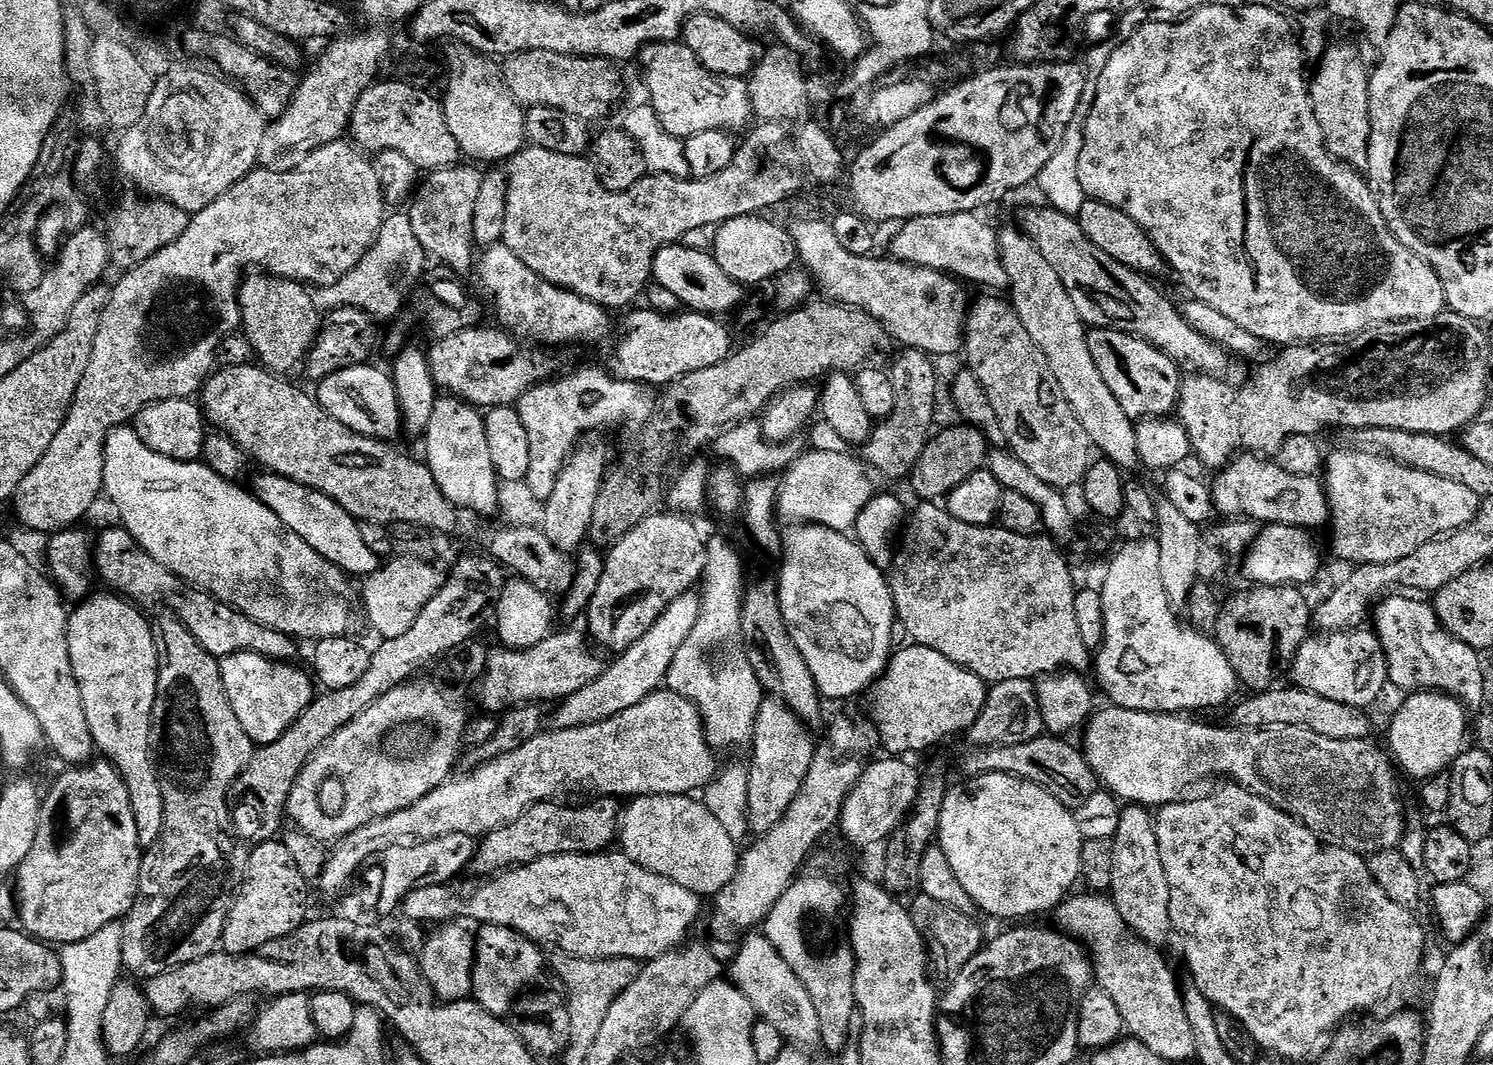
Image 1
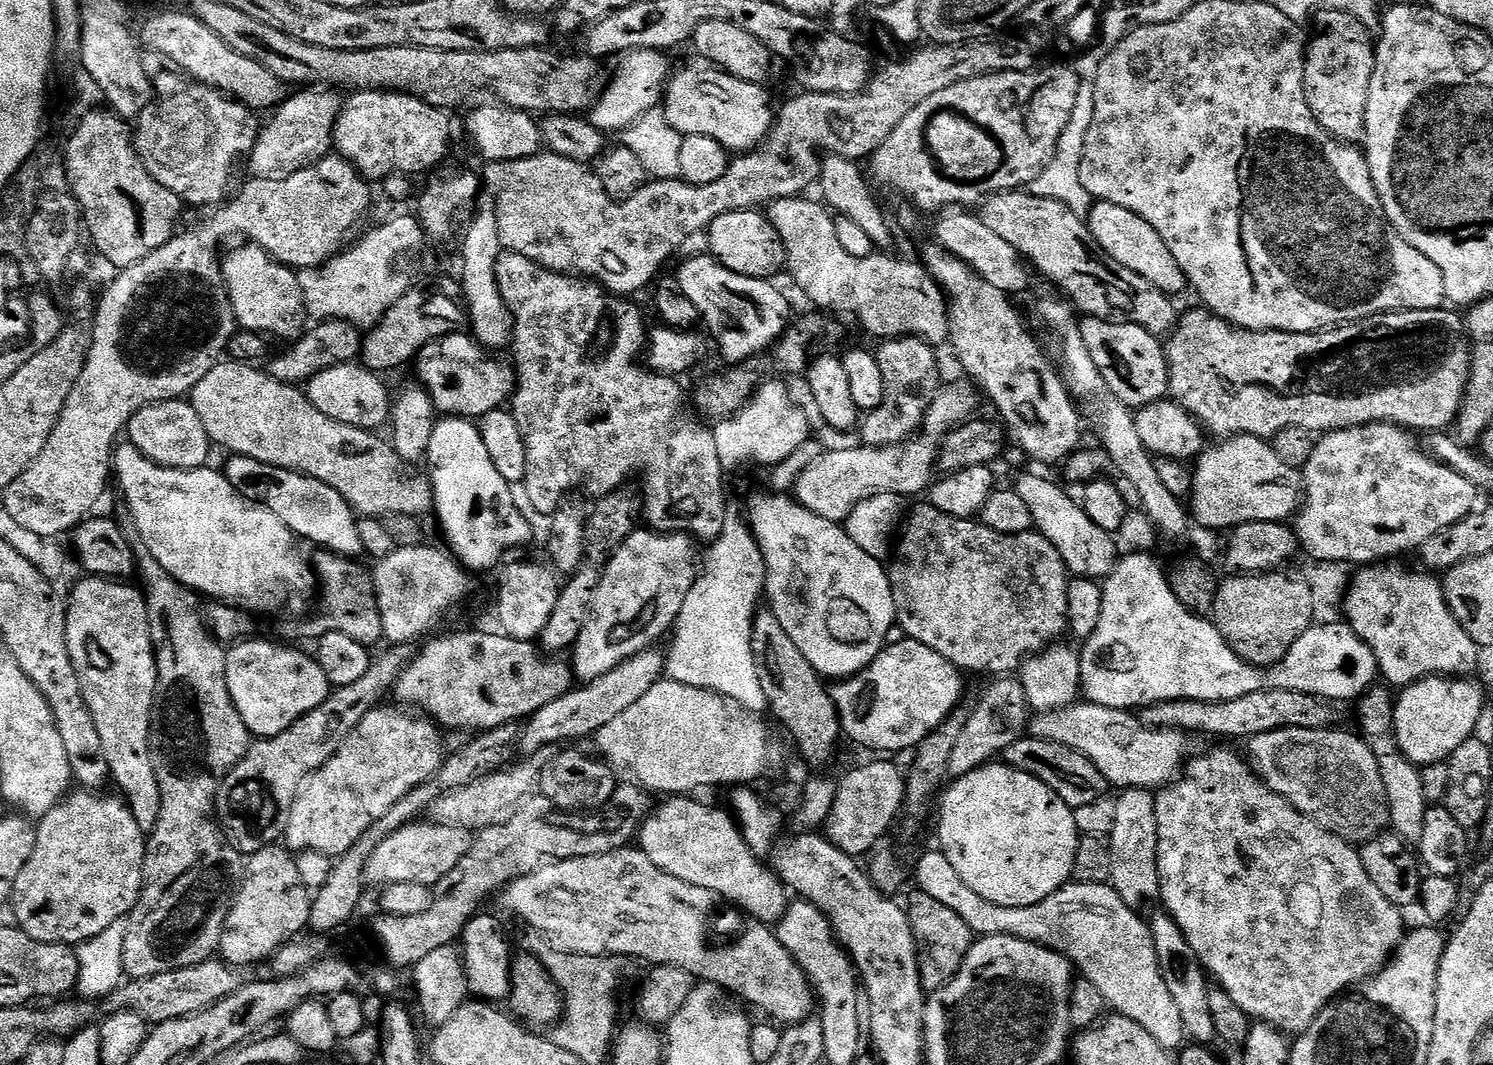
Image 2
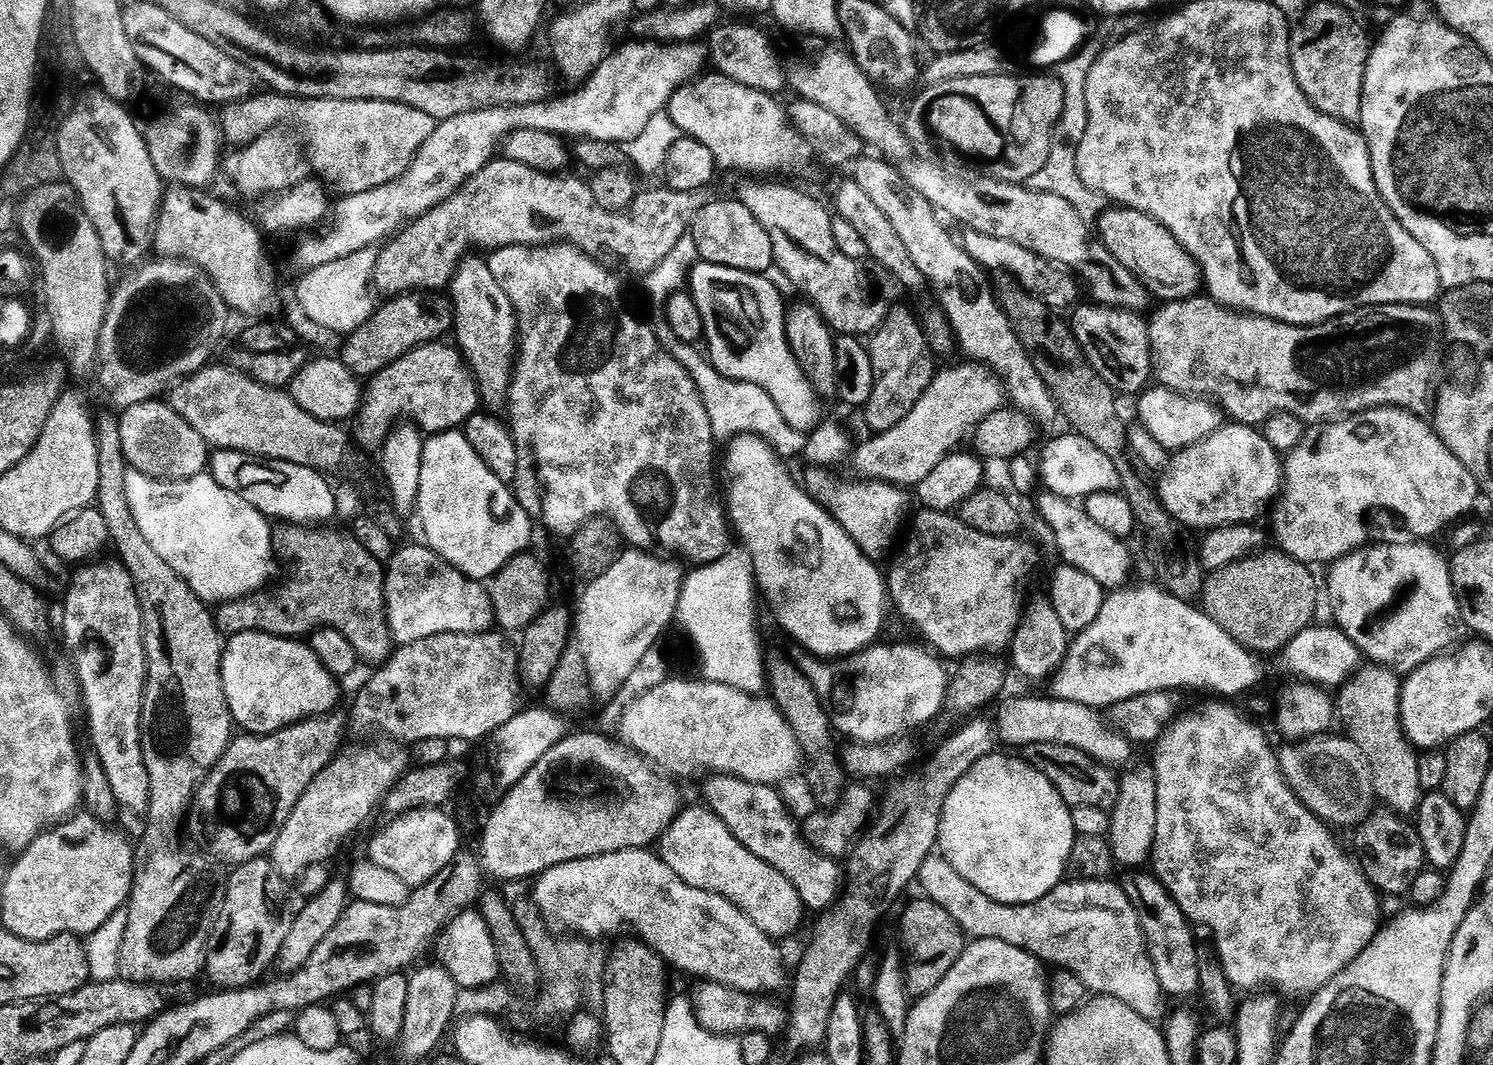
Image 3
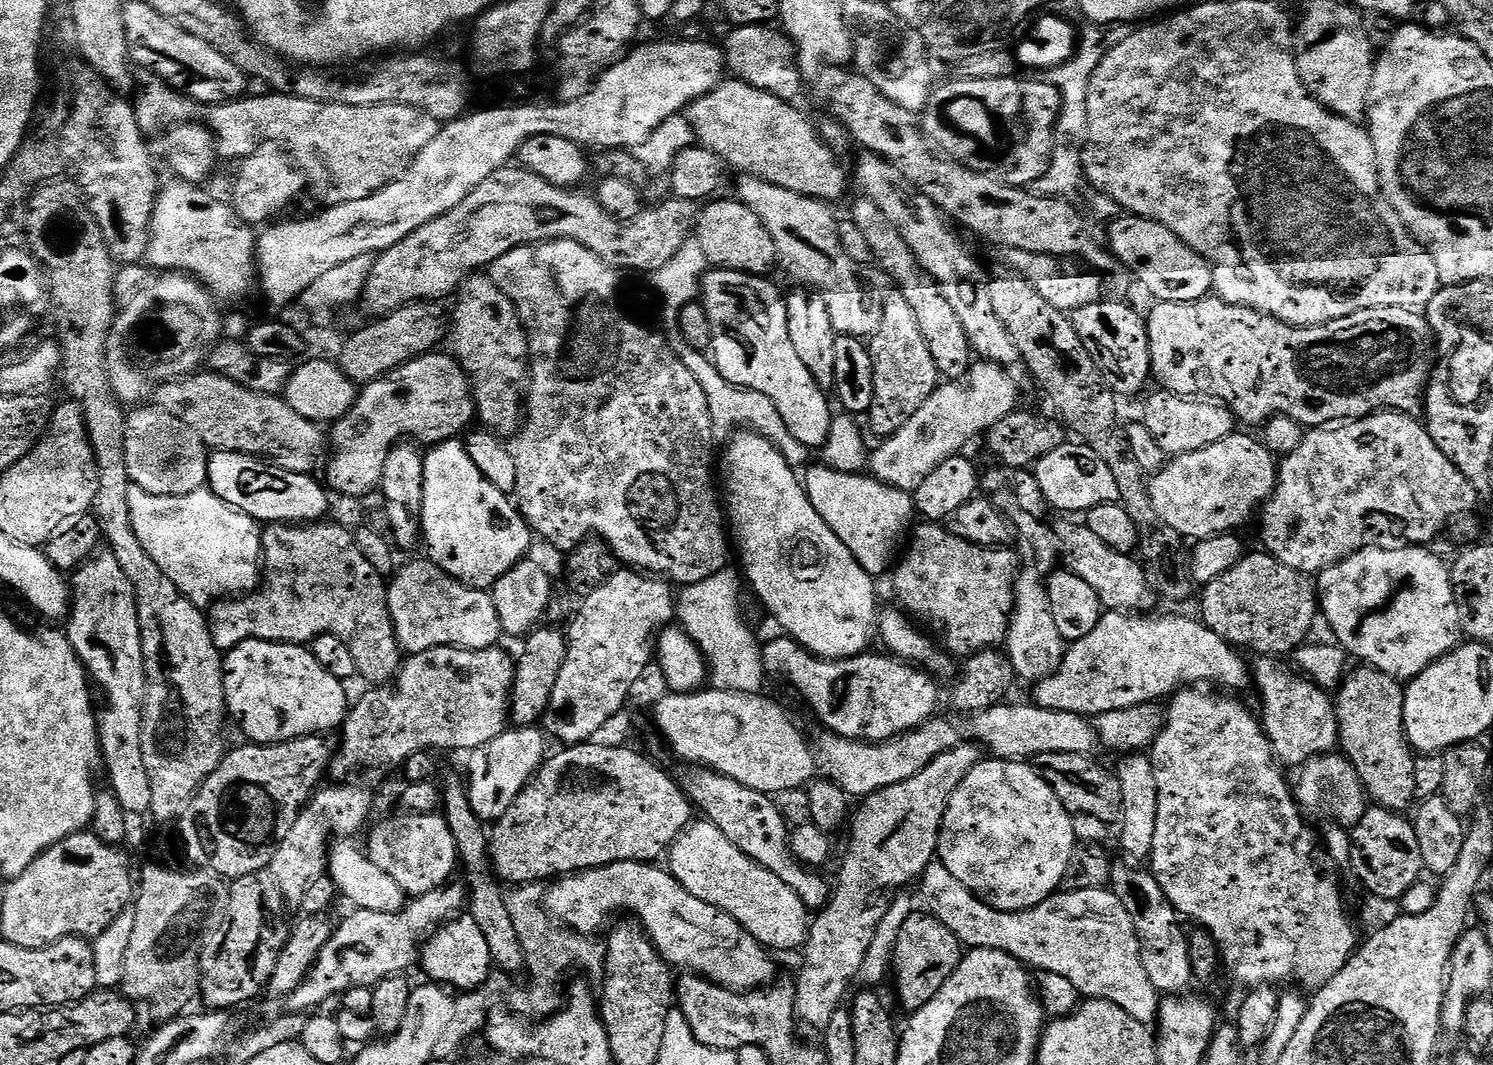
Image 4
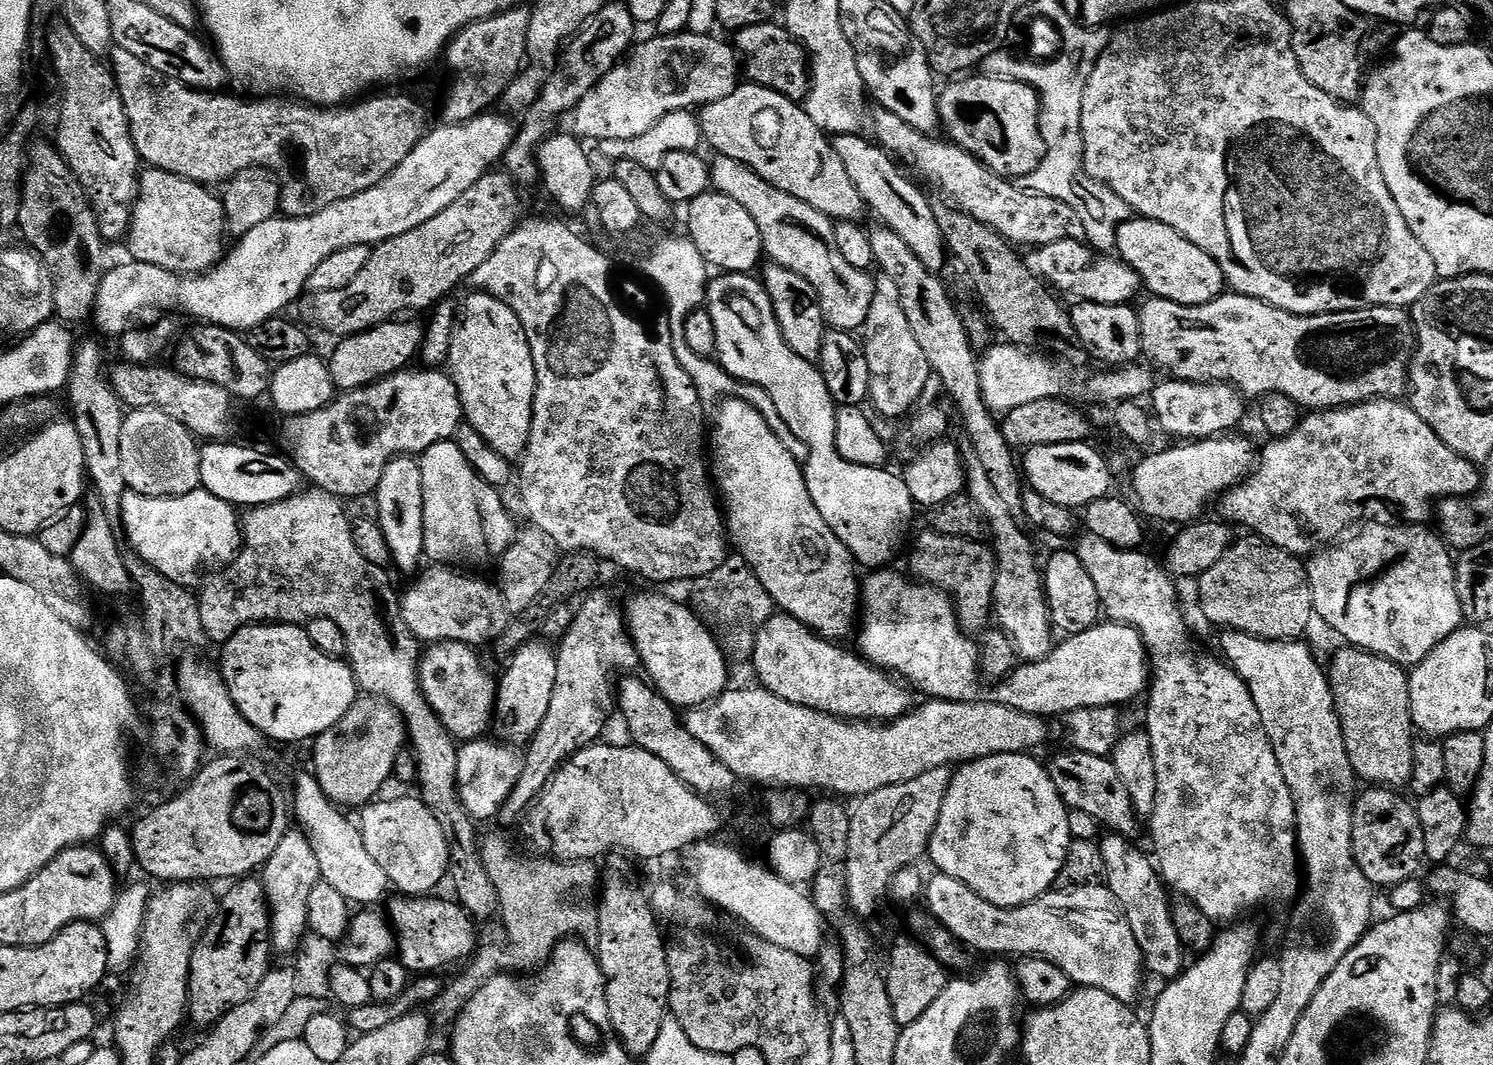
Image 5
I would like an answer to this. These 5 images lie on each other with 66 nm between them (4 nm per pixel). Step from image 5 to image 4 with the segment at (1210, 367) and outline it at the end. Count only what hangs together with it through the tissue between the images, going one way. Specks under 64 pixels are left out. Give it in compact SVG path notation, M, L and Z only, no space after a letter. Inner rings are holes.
M1209 294L1203 300L1194 302L1156 302L1151 305L1152 313L1147 313L1148 341L1150 342L1150 358L1152 359L1151 375L1157 380L1159 387L1165 392L1177 392L1179 396L1189 398L1211 398L1216 402L1228 405L1237 421L1248 424L1263 425L1269 416L1277 414L1294 418L1301 426L1328 426L1333 422L1347 422L1371 415L1381 410L1395 410L1405 414L1416 414L1423 409L1424 393L1428 390L1428 378L1432 375L1434 363L1434 337L1428 324L1427 315L1411 308L1375 308L1374 310L1358 310L1346 318L1331 320L1318 326L1299 328L1281 320L1275 320L1264 312L1255 312L1252 308L1243 308L1237 304L1227 304L1215 294Z

